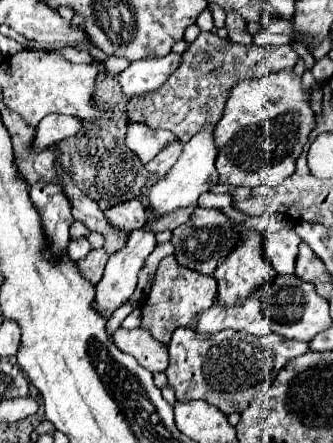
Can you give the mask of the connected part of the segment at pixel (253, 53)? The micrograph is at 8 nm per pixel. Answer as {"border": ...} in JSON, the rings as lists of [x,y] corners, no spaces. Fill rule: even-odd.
{"border":[[[200,32],[189,50],[183,54],[181,66],[171,74],[171,78],[153,92],[135,96],[127,102],[127,120],[143,122],[151,128],[163,128],[179,132],[179,140],[187,142],[195,132],[199,132],[207,122],[219,120],[229,98],[231,88],[247,78],[261,78],[283,68],[293,68],[299,60],[297,52],[287,46],[257,46],[257,44],[235,44],[231,40],[221,40],[213,32]]]}

